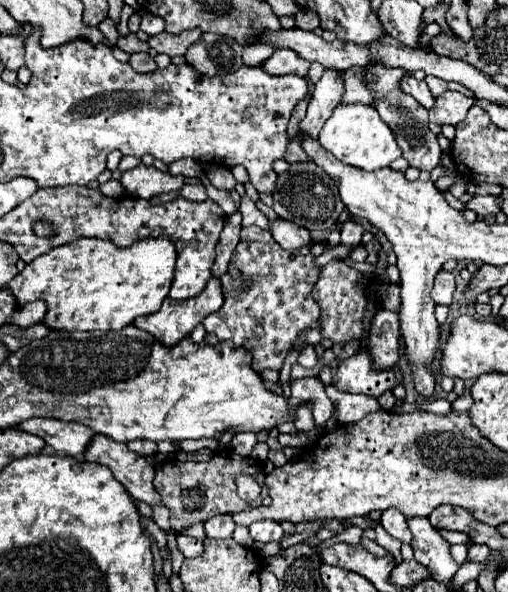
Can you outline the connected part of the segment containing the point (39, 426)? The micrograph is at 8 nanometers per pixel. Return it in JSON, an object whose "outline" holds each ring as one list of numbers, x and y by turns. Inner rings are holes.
{"outline":[[26,419,26,423,22,423,22,431,42,437,56,449,56,453,72,457,82,455,96,437,96,431,86,425,62,423,58,419]]}

